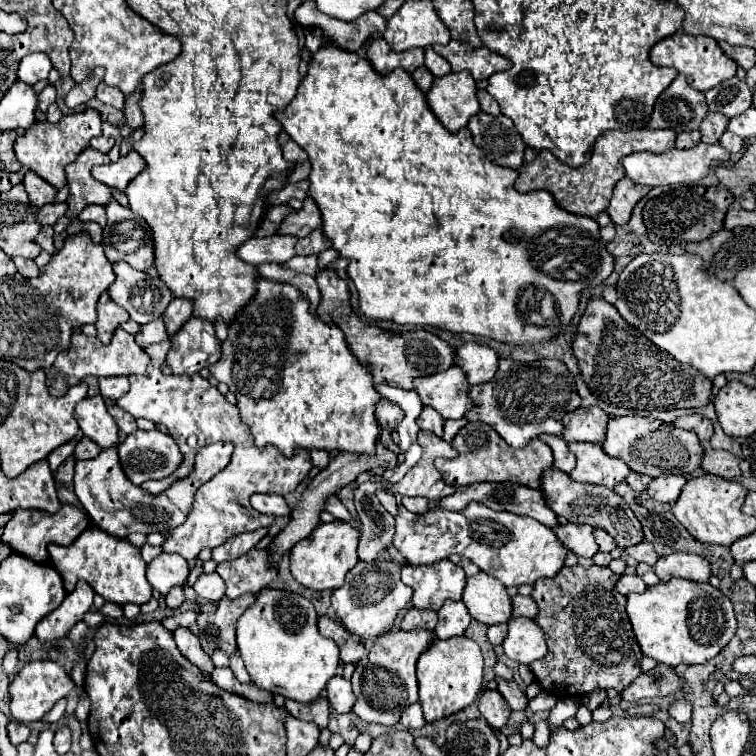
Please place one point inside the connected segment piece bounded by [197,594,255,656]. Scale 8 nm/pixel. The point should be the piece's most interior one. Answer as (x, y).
(216, 630)

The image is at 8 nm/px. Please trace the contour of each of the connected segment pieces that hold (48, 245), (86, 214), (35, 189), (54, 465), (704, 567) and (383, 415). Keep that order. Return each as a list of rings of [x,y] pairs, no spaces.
[[[43,226],[41,232],[39,232],[39,236],[35,238],[35,242],[37,242],[45,252],[53,254],[53,252],[55,252],[55,246],[53,246],[53,228],[51,228],[51,226]]]
[[[87,206],[77,218],[79,218],[81,222],[93,220],[93,222],[97,222],[99,226],[105,226],[105,222],[107,222],[107,218],[105,218],[105,208],[103,208],[103,206]]]
[[[27,172],[27,174],[25,174],[23,184],[25,184],[25,190],[27,190],[29,200],[31,200],[33,206],[41,208],[41,206],[45,206],[45,204],[49,204],[49,202],[55,202],[57,190],[55,190],[51,184],[47,184],[43,178],[35,176],[33,172]]]
[[[77,440],[67,442],[65,446],[55,448],[55,450],[53,450],[53,452],[47,456],[47,460],[49,460],[49,464],[51,464],[51,470],[53,470],[53,472],[59,468],[59,464],[61,464],[61,462],[65,462],[65,458],[67,458],[67,456],[71,456],[71,454],[73,454],[75,444],[77,444]]]
[[[669,554],[657,560],[653,566],[655,574],[661,578],[661,582],[667,582],[669,578],[685,578],[693,582],[707,582],[711,576],[711,564],[697,554]]]
[[[379,400],[377,402],[377,420],[381,426],[381,440],[385,442],[387,448],[395,448],[395,444],[391,440],[391,432],[403,420],[403,410],[389,400]]]

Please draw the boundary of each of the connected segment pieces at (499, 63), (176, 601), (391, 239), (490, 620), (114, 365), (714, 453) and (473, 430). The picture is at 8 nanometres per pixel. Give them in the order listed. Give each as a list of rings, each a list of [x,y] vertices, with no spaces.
[[[451,40],[449,44],[441,46],[433,46],[435,52],[439,56],[443,56],[449,64],[453,72],[461,72],[467,70],[473,74],[475,80],[483,80],[489,78],[495,72],[503,72],[511,66],[511,62],[507,58],[503,58],[497,52],[491,52],[489,48],[481,46],[481,48],[471,48],[469,44],[463,44],[459,40]]]
[[[173,588],[167,596],[165,596],[165,604],[169,606],[169,608],[179,608],[181,604],[183,604],[183,600],[185,600],[185,596],[183,596],[183,588]]]
[[[309,30],[307,32],[307,48],[313,52],[313,58],[309,62],[309,74],[303,78],[299,90],[297,90],[297,96],[293,98],[293,102],[287,106],[287,110],[279,112],[277,118],[279,122],[283,124],[283,130],[309,154],[309,160],[313,164],[311,168],[311,174],[309,174],[309,196],[317,202],[319,210],[323,212],[323,232],[325,236],[333,242],[333,248],[339,250],[339,254],[343,258],[349,258],[351,260],[351,268],[349,268],[349,276],[351,280],[355,282],[357,286],[357,292],[359,292],[359,306],[361,306],[361,312],[371,318],[371,320],[391,320],[395,324],[415,324],[415,326],[435,326],[435,328],[441,328],[441,330],[449,330],[449,332],[457,332],[457,334],[475,334],[475,336],[483,336],[483,338],[491,338],[491,340],[497,340],[497,342],[505,342],[505,344],[513,344],[513,346],[523,346],[523,344],[541,344],[541,342],[549,342],[551,338],[557,338],[559,334],[565,334],[571,326],[571,320],[579,308],[579,296],[581,296],[581,290],[587,290],[587,288],[595,288],[595,286],[601,286],[607,276],[613,272],[613,266],[615,266],[615,258],[607,252],[607,246],[601,242],[601,236],[599,236],[599,224],[597,220],[589,218],[589,216],[577,216],[577,214],[571,214],[563,208],[557,206],[555,198],[549,194],[549,192],[527,192],[527,194],[521,194],[513,188],[515,184],[515,178],[519,176],[517,170],[511,170],[511,168],[501,168],[501,166],[495,166],[491,160],[487,160],[483,156],[483,152],[473,144],[473,138],[471,138],[471,132],[467,128],[451,134],[445,130],[445,126],[431,114],[431,110],[427,108],[427,102],[425,102],[425,94],[415,86],[415,82],[409,78],[409,74],[405,70],[393,70],[389,76],[379,76],[375,74],[373,66],[367,62],[367,58],[359,56],[359,54],[353,54],[353,52],[345,52],[345,50],[339,50],[337,46],[333,44],[325,44],[323,46],[323,38],[321,38],[321,48],[319,48],[319,30]]]
[[[479,572],[467,578],[463,602],[469,614],[487,626],[503,624],[511,618],[511,598],[505,586],[491,574]]]
[[[121,328],[115,330],[111,344],[101,344],[97,338],[89,338],[85,334],[71,336],[69,352],[59,354],[55,364],[47,370],[47,388],[51,396],[63,396],[71,386],[79,384],[85,376],[131,376],[147,372],[147,352],[135,342],[135,338]]]
[[[715,448],[705,450],[701,468],[703,468],[703,472],[715,474],[725,480],[735,480],[741,474],[739,472],[739,458],[727,450],[715,450]]]
[[[469,422],[463,426],[451,444],[459,456],[453,460],[435,460],[435,466],[441,470],[443,480],[455,488],[471,486],[475,482],[517,482],[529,488],[539,488],[543,470],[553,464],[551,448],[539,438],[533,438],[525,448],[515,450],[507,446],[491,426],[481,422]]]

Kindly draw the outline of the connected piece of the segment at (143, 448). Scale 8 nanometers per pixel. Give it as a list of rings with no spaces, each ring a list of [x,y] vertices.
[[[137,430],[119,444],[119,460],[127,478],[141,486],[153,478],[165,478],[177,470],[183,456],[175,440],[159,430]]]

